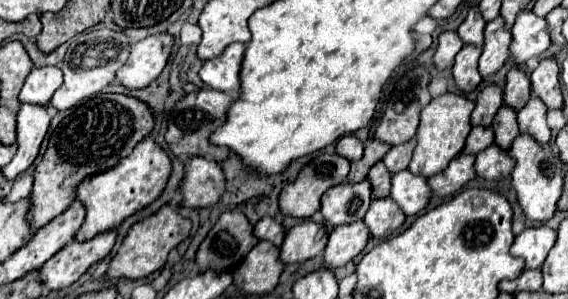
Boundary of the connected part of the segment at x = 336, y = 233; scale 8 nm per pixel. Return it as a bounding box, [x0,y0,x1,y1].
[324,220,368,268]

